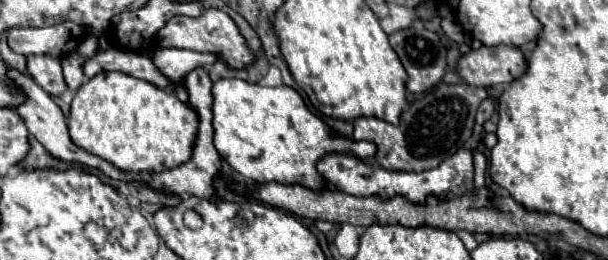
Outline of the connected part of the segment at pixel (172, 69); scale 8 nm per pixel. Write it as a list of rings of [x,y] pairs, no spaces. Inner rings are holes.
[[[157,49],[153,55],[155,65],[159,65],[159,71],[167,75],[171,81],[181,83],[187,73],[191,73],[197,67],[207,67],[217,61],[217,55],[211,53],[197,53],[189,49]]]

